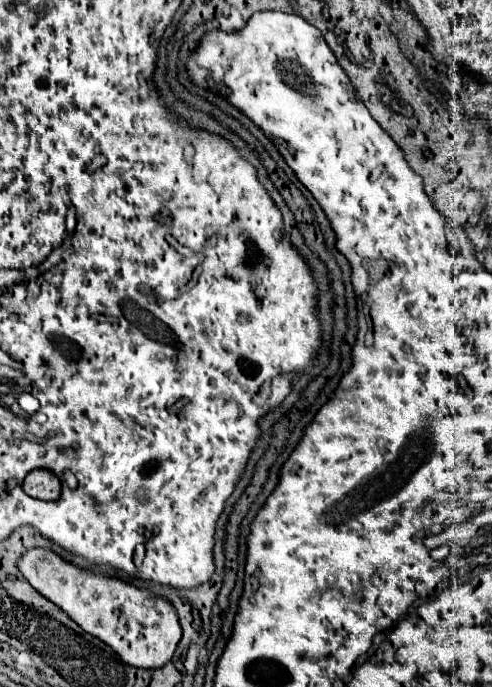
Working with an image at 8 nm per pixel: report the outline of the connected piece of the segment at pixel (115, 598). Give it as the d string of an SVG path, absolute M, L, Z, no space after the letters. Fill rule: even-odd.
M47 548L29 550L19 558L17 566L35 590L55 602L55 606L59 606L87 633L111 646L125 664L156 669L171 660L181 640L181 626L173 604L165 598L151 594L147 588L137 588L129 582L123 582L115 576L83 570L71 562L65 562L59 554Z

